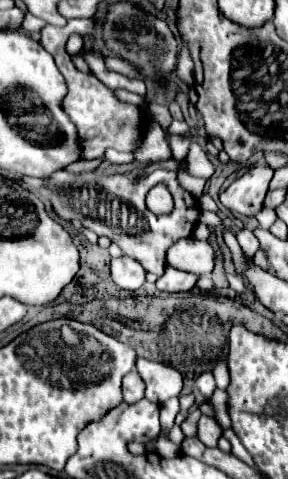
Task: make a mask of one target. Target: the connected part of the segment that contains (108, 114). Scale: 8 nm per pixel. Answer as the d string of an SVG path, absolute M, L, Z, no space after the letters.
M90 18L70 20L64 28L46 26L42 30L40 44L54 56L58 70L66 78L68 94L66 94L62 106L64 106L64 112L70 116L72 124L76 126L78 146L80 146L80 158L82 160L94 160L98 156L104 156L106 150L112 148L112 150L117 152L119 157L110 158L111 164L131 164L134 162L134 140L138 138L138 122L140 122L138 108L116 100L112 96L112 90L108 86L104 86L92 74L84 74L84 72L76 70L76 66L72 62L72 56L66 52L66 40L68 40L70 34L74 34L74 32L84 34L84 32L92 32L92 30L94 30L94 22Z

